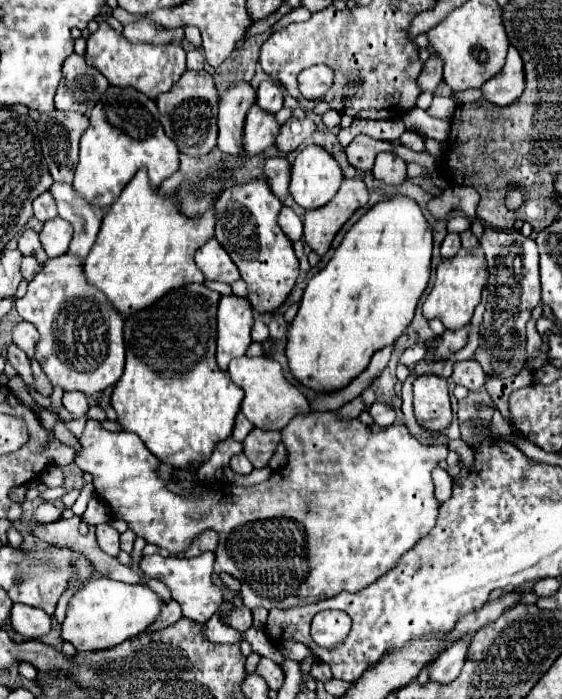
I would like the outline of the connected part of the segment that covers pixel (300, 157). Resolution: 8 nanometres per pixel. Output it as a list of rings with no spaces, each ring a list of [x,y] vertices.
[[[320,145],[298,151],[292,165],[290,193],[302,209],[326,205],[340,189],[344,175],[338,161]]]

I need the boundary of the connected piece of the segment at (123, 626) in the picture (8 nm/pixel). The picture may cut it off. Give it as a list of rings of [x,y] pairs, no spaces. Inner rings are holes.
[[[108,577],[90,579],[68,601],[66,619],[62,623],[62,639],[70,641],[76,651],[110,649],[126,639],[146,631],[162,611],[162,599],[148,585],[130,585]]]

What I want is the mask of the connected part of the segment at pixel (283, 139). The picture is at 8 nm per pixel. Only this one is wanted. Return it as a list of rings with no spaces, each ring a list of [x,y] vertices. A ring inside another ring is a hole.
[[[304,117],[304,119],[288,119],[282,129],[280,129],[280,135],[276,137],[276,147],[284,153],[292,153],[298,149],[298,145],[308,139],[312,133],[314,133],[316,125],[310,117]]]

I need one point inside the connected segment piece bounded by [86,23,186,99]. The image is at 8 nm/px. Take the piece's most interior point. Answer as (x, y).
(152, 69)

